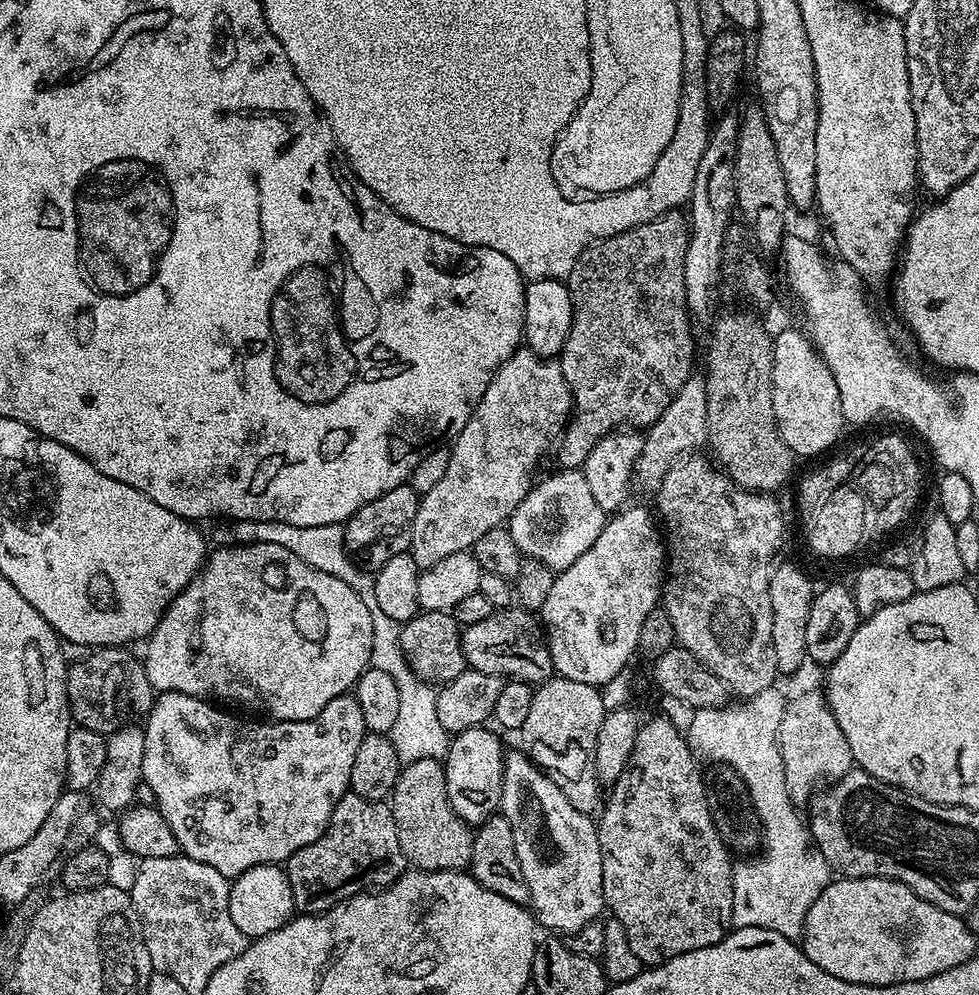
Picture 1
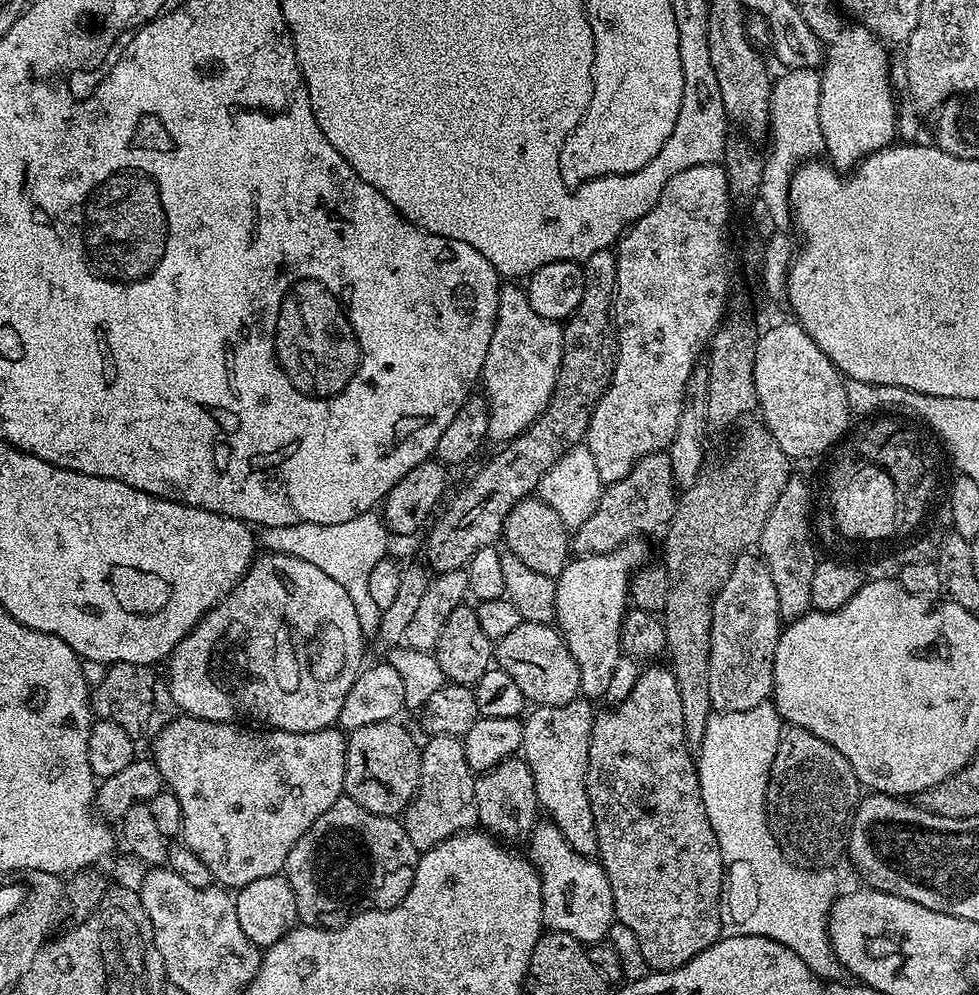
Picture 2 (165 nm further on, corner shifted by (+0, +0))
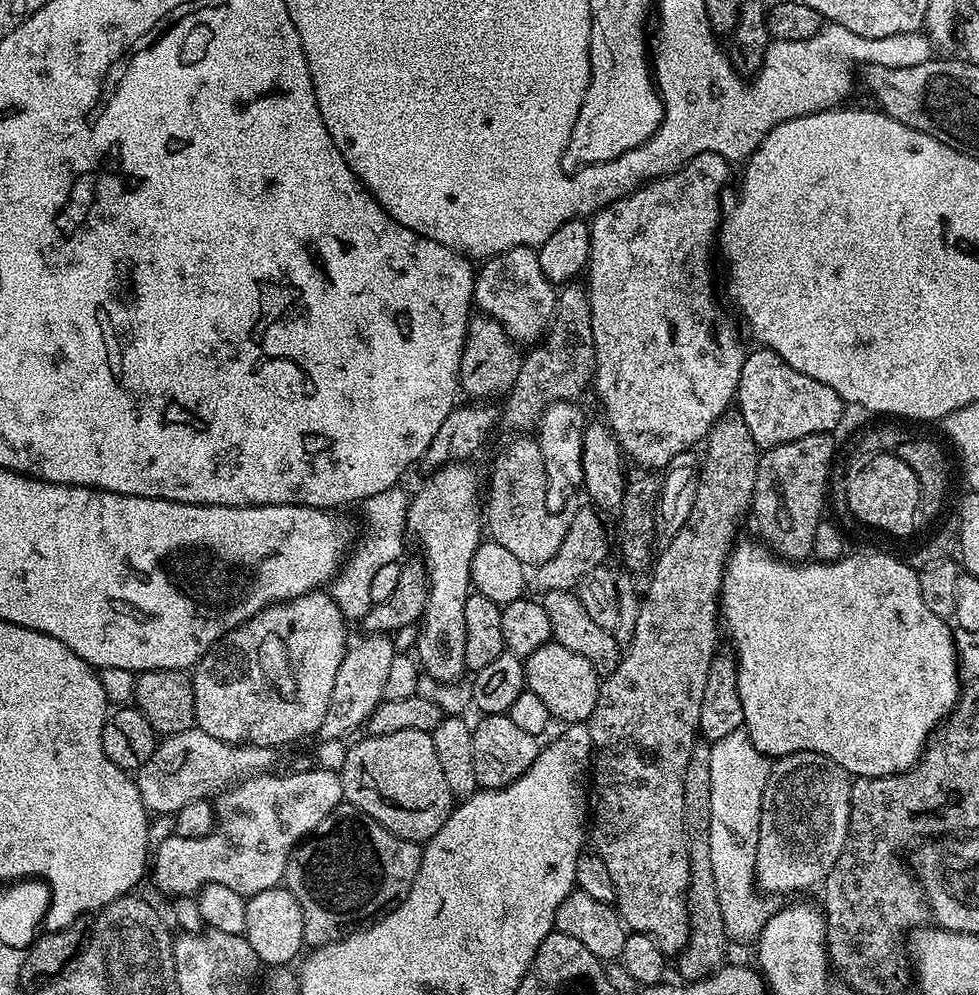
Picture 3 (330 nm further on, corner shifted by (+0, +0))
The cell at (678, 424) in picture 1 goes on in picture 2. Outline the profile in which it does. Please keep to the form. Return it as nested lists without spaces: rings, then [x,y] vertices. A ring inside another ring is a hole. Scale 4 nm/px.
[[[667,451],[652,452],[640,459],[626,478],[607,485],[601,491],[598,510],[594,510],[594,514],[590,514],[590,518],[575,529],[570,540],[571,547],[575,551],[577,548],[580,556],[602,555],[646,534],[642,532],[663,529],[672,521],[677,499],[678,485]]]

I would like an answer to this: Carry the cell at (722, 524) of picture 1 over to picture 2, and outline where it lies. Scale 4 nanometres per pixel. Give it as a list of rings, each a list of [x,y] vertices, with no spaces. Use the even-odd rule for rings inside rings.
[[[740,554],[735,557],[732,573],[727,580],[723,581],[722,587],[712,597],[712,625],[710,626],[710,702],[717,712],[751,710],[759,703],[767,701],[772,694],[772,683],[774,682],[774,654],[776,643],[782,631],[782,621],[778,610],[778,594],[774,590],[774,578],[770,578],[770,570],[759,555]]]

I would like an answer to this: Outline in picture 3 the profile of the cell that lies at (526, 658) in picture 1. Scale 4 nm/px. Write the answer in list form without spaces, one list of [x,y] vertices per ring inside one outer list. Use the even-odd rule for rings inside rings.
[[[549,642],[538,646],[534,654],[524,660],[524,683],[527,691],[538,694],[542,702],[546,702],[549,717],[564,720],[565,725],[583,724],[592,718],[592,711],[598,702],[602,677],[600,673],[574,650],[566,650],[566,646]]]

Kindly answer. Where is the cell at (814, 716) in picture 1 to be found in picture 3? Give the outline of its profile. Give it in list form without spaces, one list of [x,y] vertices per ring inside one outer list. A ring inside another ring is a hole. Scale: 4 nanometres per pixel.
[[[795,752],[771,761],[769,777],[762,790],[758,830],[755,883],[761,893],[800,892],[815,884],[816,887],[823,885],[848,841],[852,781],[853,777],[845,768],[838,766],[834,758],[826,758],[821,752]]]

